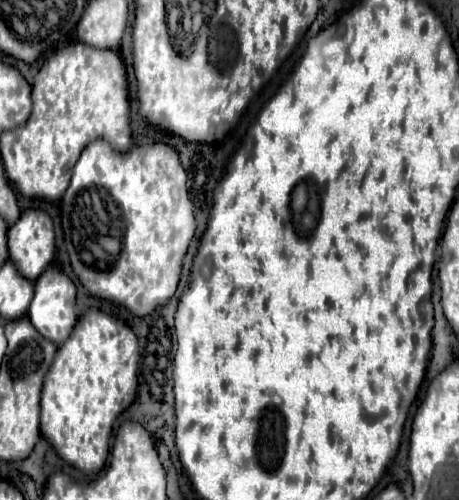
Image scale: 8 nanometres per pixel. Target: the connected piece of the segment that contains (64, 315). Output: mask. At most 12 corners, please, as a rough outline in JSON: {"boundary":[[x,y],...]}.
{"boundary":[[56,264],[36,282],[28,316],[60,346],[72,332],[76,286]]}

